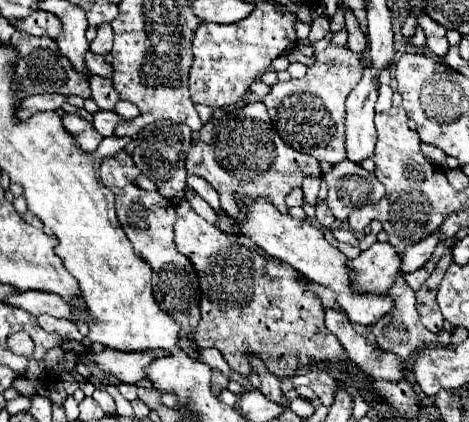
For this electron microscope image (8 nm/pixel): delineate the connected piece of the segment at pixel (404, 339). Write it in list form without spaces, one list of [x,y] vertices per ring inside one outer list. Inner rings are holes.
[[[402,276],[396,280],[394,288],[388,290],[388,296],[392,296],[396,302],[396,310],[374,324],[372,334],[376,336],[376,342],[402,358],[410,358],[424,344],[434,344],[436,334],[422,326],[416,310],[414,290],[404,282]]]

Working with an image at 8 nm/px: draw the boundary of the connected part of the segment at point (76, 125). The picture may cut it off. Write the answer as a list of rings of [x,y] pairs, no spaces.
[[[64,114],[64,128],[70,128],[72,136],[78,140],[82,150],[94,152],[98,144],[104,140],[104,136],[92,126],[92,122],[80,118],[78,114]]]

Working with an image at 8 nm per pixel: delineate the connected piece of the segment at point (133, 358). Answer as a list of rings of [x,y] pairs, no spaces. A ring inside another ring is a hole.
[[[114,348],[90,350],[90,360],[104,372],[112,372],[120,382],[138,382],[146,378],[144,368],[152,362],[152,352],[122,352]]]

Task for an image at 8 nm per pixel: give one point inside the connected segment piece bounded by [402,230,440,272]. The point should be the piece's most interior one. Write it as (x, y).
(417, 255)

